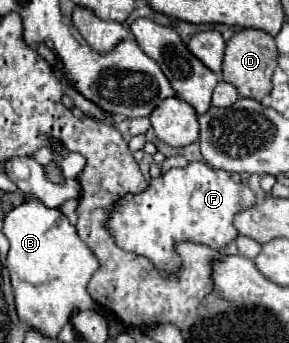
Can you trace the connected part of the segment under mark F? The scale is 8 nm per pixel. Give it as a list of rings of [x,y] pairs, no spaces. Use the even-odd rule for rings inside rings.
[[[188,163],[184,169],[170,169],[158,179],[152,179],[144,193],[122,197],[110,213],[108,229],[122,249],[148,257],[158,269],[174,271],[180,265],[180,257],[174,251],[178,241],[220,249],[238,237],[232,223],[234,215],[254,203],[252,189],[236,183],[228,171],[214,169],[206,163]]]

